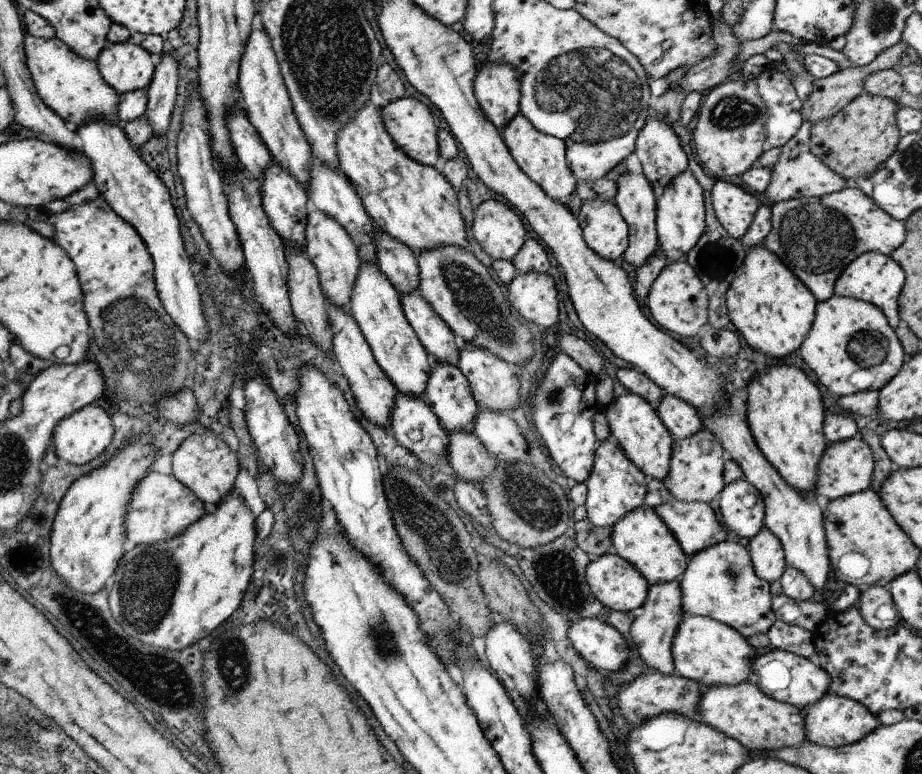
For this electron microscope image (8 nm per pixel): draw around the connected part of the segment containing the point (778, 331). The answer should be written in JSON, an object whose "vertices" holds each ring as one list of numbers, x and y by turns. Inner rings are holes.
{"vertices":[[763,243,748,248,744,260,735,272,735,277,725,294,725,301,730,320,744,337,746,345,749,345,752,350,760,350,765,355,784,358,798,350,804,337,808,334,815,319,818,300,812,291,783,263,783,260,780,260,780,257]]}

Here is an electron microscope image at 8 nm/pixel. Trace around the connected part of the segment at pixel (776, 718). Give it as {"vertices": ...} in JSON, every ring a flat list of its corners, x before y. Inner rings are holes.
{"vertices":[[753,680,744,681,736,686,719,686,705,688,699,702,697,720,723,732,726,736,742,743,750,752,776,751,784,747,799,747,806,740,805,712,790,703,777,701,764,694]]}

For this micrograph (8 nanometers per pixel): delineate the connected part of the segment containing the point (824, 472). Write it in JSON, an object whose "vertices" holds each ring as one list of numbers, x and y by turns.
{"vertices":[[860,433,849,439,826,445,824,454,817,464,817,479,815,493,822,494,829,500,851,495,868,489,872,480,875,460,871,448,864,442]]}

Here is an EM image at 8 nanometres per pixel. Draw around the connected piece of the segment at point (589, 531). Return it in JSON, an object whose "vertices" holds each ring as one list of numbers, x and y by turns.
{"vertices":[[586,518,575,522,576,542,589,556,591,561,598,560,602,555,612,552,612,527,597,527]]}

